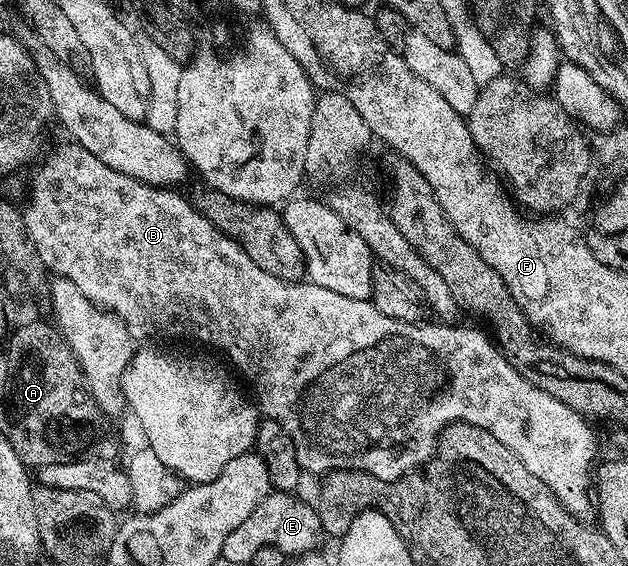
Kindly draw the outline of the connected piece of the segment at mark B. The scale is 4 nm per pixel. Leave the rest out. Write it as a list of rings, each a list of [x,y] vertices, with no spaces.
[[[68,142],[65,148],[60,148],[45,158],[44,165],[32,176],[32,185],[28,188],[28,205],[23,205],[22,211],[26,234],[30,234],[30,242],[34,250],[38,250],[38,258],[42,258],[49,273],[70,278],[70,282],[74,282],[74,286],[78,286],[78,290],[82,290],[82,294],[90,298],[90,302],[115,314],[126,326],[133,341],[144,342],[140,340],[147,336],[185,336],[188,340],[201,340],[220,352],[228,352],[233,366],[248,379],[248,384],[252,387],[251,395],[259,415],[282,426],[282,430],[290,438],[296,461],[305,473],[323,474],[334,468],[353,468],[379,480],[396,480],[404,473],[419,469],[433,459],[436,438],[440,431],[447,424],[455,424],[461,420],[467,424],[482,426],[487,432],[494,434],[494,438],[498,438],[502,446],[511,450],[522,462],[522,466],[526,466],[526,470],[530,470],[534,478],[541,480],[556,495],[560,505],[573,516],[584,518],[588,511],[593,511],[594,465],[598,460],[593,425],[579,412],[570,410],[566,402],[558,402],[558,398],[546,394],[546,390],[538,390],[529,380],[522,378],[522,374],[514,370],[514,366],[493,343],[487,331],[484,333],[476,328],[459,328],[459,323],[456,322],[402,322],[398,318],[386,318],[382,310],[374,307],[371,299],[346,298],[346,294],[334,294],[334,290],[326,290],[326,286],[274,278],[274,274],[266,274],[266,270],[250,262],[250,256],[236,242],[222,234],[222,230],[214,227],[189,201],[187,204],[176,190],[144,184],[134,177],[111,169],[75,142]]]

